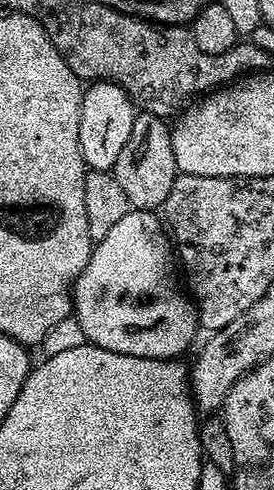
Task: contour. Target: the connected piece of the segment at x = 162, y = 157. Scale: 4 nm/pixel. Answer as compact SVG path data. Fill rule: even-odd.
M139 111L132 122L132 134L116 158L113 174L124 190L131 209L158 210L172 190L172 182L180 174L176 166L176 154L172 154L171 125L151 112Z

